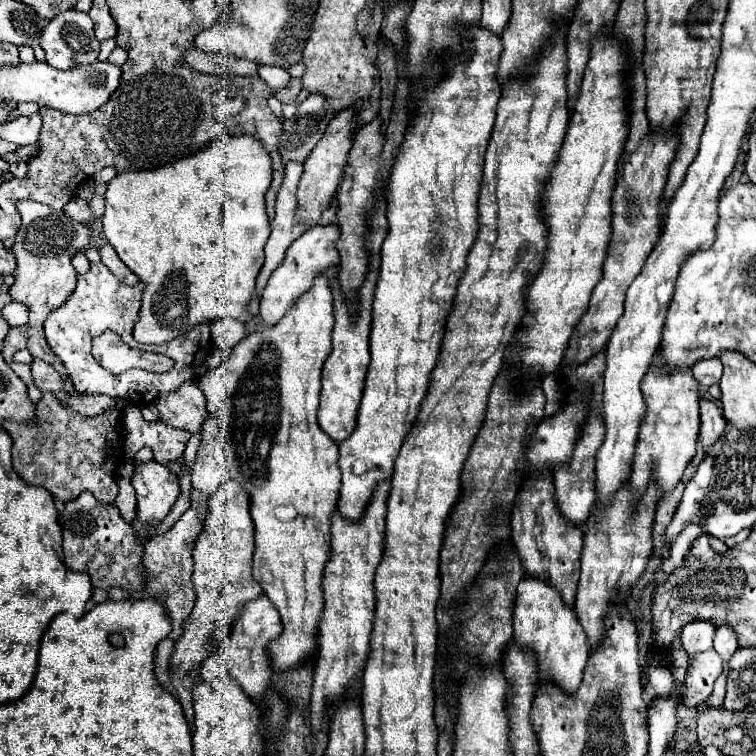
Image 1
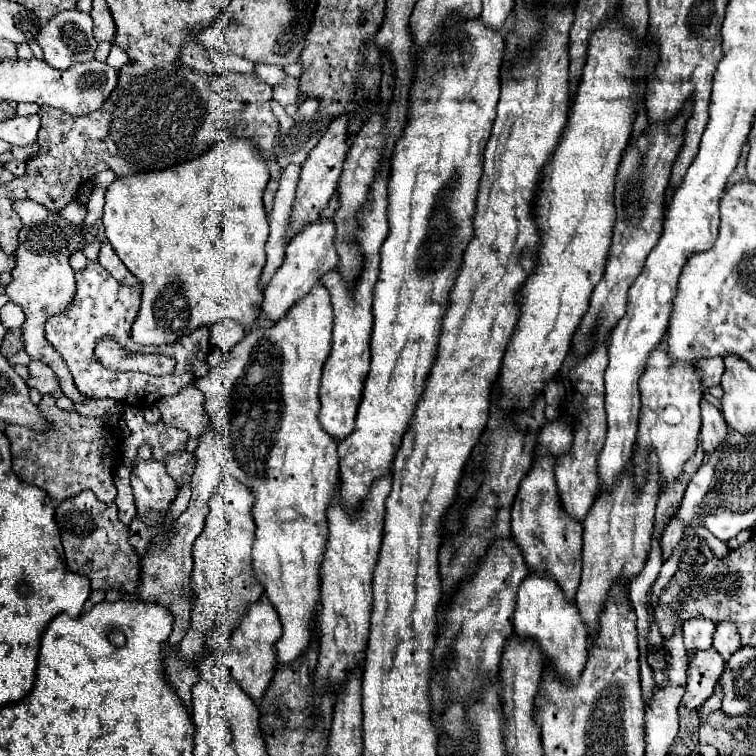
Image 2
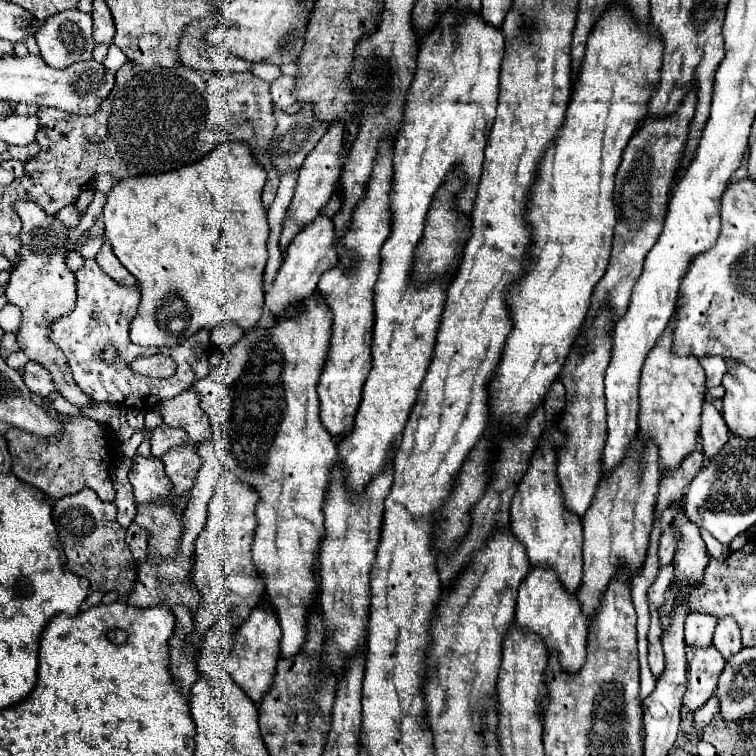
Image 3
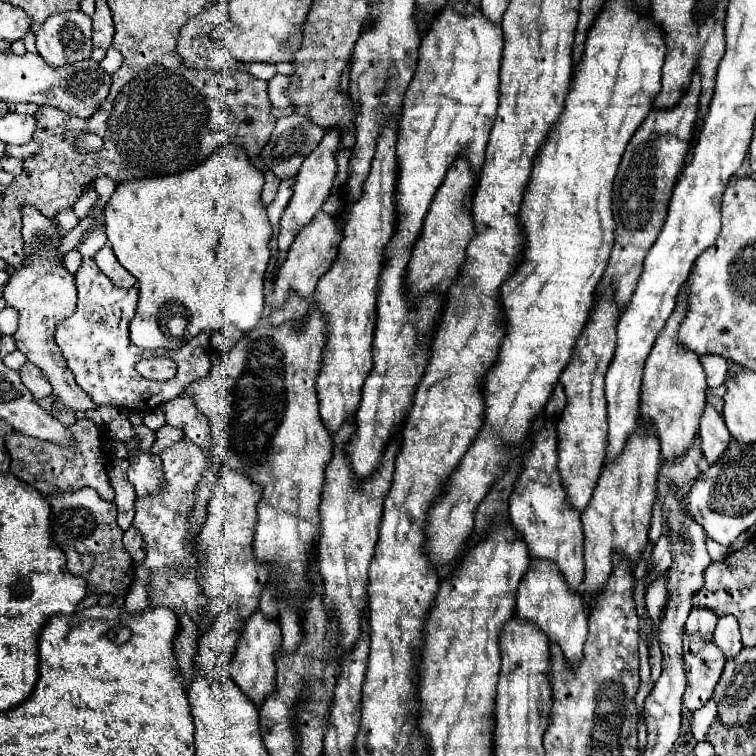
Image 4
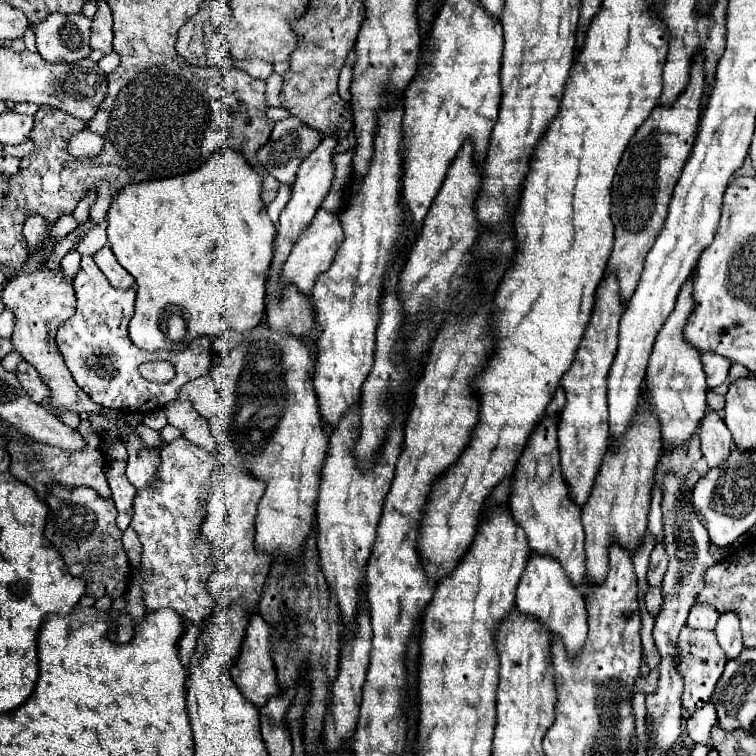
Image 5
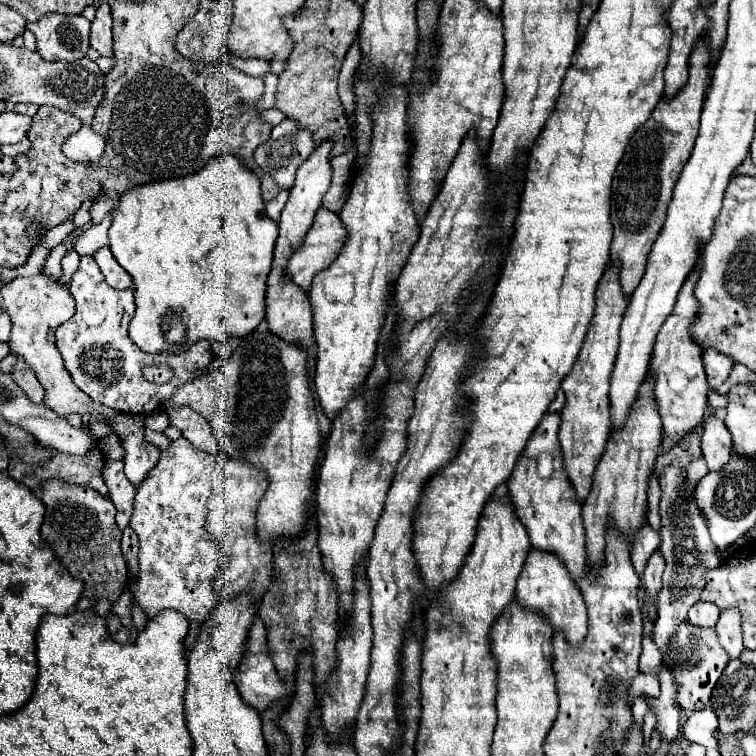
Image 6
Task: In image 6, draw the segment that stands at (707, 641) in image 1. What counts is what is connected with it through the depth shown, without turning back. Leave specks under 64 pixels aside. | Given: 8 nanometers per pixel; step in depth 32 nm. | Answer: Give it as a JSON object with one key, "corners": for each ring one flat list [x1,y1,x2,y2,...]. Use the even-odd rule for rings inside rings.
{"corners":[[696,602,690,612,688,612,688,622,694,624,694,626,710,626,714,628,716,622,718,622,718,616,720,616,720,608,712,602]]}

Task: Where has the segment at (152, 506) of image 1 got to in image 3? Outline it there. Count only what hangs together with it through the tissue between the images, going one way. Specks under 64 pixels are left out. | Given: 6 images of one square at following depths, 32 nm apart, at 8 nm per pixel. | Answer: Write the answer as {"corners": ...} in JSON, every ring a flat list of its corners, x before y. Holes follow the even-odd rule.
{"corners":[[136,454,132,462,134,464,128,472,128,478,134,488,136,502,140,504,140,502,164,498,164,494,168,494,168,480,164,474,162,460,154,458,154,456,144,458,144,456]]}

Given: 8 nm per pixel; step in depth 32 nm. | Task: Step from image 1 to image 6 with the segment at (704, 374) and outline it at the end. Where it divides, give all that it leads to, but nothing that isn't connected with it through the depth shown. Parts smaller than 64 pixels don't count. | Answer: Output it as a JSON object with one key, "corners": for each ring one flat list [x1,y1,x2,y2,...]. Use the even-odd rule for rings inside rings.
{"corners":[[714,348,704,350,704,366,706,366,706,374,708,374,708,384,712,388,718,388,732,372,734,360]]}

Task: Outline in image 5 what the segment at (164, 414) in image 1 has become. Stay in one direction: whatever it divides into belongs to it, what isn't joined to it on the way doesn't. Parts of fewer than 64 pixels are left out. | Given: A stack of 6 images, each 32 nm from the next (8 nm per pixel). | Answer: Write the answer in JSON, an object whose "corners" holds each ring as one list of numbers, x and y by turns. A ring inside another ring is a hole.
{"corners":[[168,402,164,406,164,412,168,416,168,422,182,430,182,436,196,444,198,448,216,454,216,442,210,434,210,426,204,416,200,416,188,402]]}

